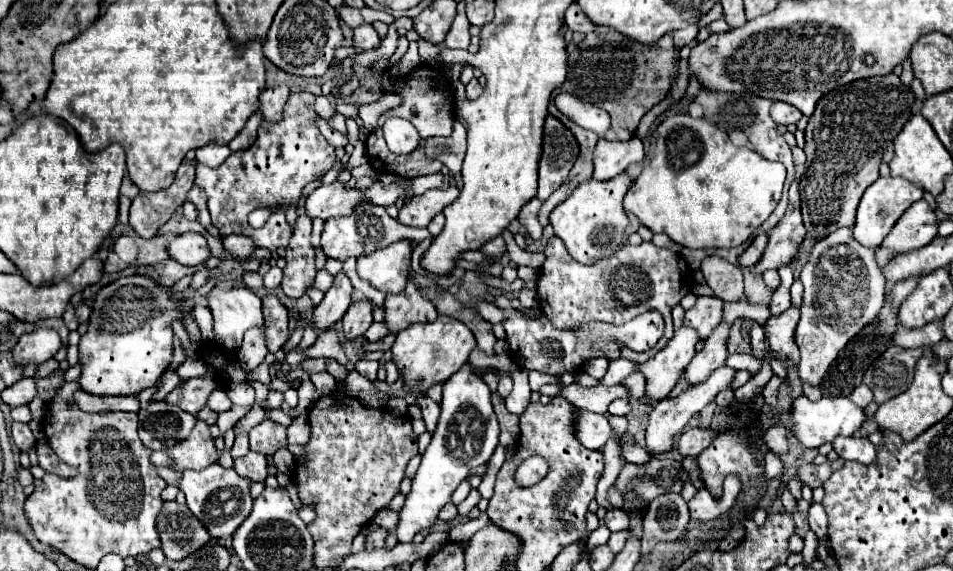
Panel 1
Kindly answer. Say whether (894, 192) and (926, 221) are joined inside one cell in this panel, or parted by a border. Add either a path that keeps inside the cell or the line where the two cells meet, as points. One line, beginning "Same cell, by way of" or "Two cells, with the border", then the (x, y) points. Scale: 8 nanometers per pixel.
Two cells, with the border (882, 246), (884, 239), (896, 226), (900, 217), (916, 201), (923, 198)

